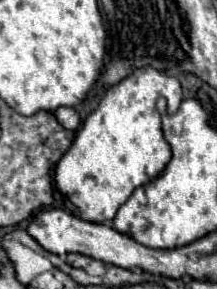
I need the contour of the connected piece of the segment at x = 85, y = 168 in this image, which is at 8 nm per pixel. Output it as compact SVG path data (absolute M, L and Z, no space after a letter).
M151 67L137 69L133 75L107 89L97 109L83 121L75 141L55 165L55 187L69 199L83 221L113 221L117 209L131 193L157 179L167 167L171 151L161 135L161 115L155 105L159 97L167 99L167 113L175 113L183 101L179 81Z

